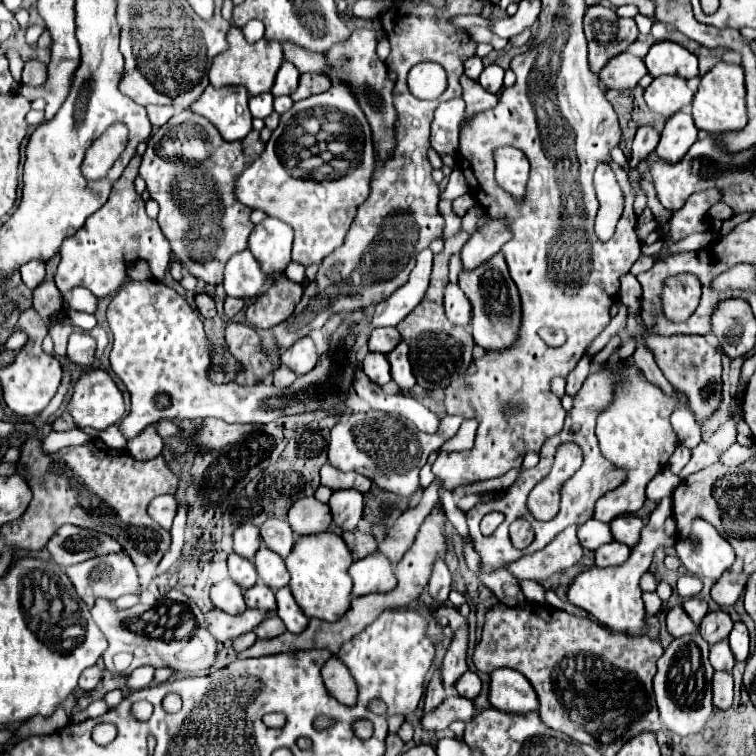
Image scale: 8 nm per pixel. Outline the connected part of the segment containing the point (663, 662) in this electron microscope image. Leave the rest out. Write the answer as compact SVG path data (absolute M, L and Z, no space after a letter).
M696 632L676 638L658 660L658 674L654 676L654 694L664 726L680 736L696 734L704 728L712 714L712 674L708 662L708 642Z

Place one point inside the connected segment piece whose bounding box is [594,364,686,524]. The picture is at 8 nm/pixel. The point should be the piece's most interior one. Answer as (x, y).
(635, 434)

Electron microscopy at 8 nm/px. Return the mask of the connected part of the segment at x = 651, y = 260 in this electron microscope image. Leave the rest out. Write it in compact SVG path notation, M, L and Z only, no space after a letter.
M642 254L636 262L634 262L633 266L630 268L630 272L634 274L634 276L638 276L640 272L644 272L644 270L649 270L654 263L656 262L659 254L647 256L646 254Z

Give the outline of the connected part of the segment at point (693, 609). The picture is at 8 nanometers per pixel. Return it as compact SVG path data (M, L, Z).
M690 598L690 600L686 600L684 604L684 610L686 610L686 614L696 622L696 624L700 624L700 620L706 616L706 612L708 612L708 604L704 602L704 600L700 600L700 598Z

